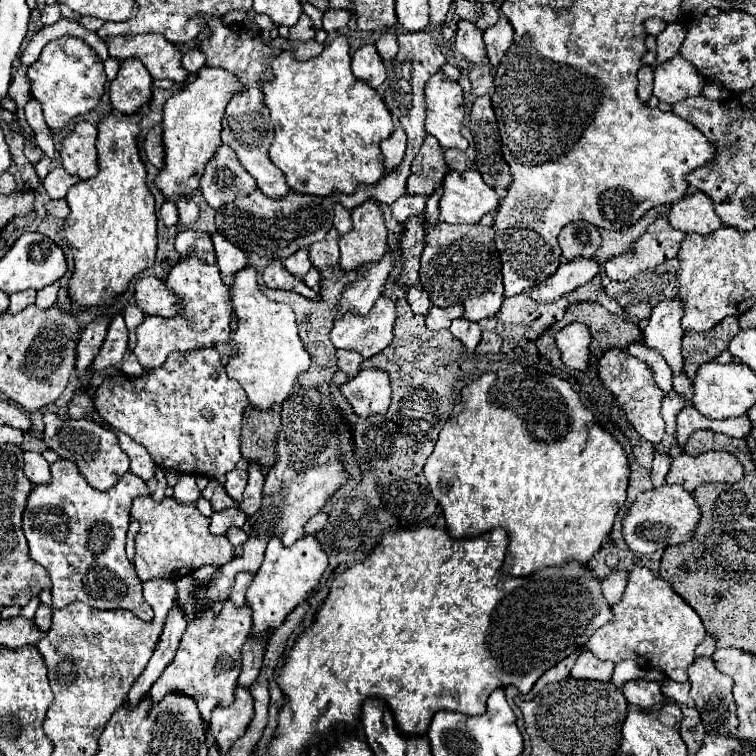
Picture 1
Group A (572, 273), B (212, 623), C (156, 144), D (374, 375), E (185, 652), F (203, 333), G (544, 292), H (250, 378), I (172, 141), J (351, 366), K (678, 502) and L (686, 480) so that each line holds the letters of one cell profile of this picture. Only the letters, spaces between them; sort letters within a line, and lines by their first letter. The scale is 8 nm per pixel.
A G
B E
C
D
F
H
I
J
K
L

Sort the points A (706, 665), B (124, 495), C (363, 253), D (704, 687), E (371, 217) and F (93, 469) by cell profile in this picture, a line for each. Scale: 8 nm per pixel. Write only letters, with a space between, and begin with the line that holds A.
A D
B
C E
F

